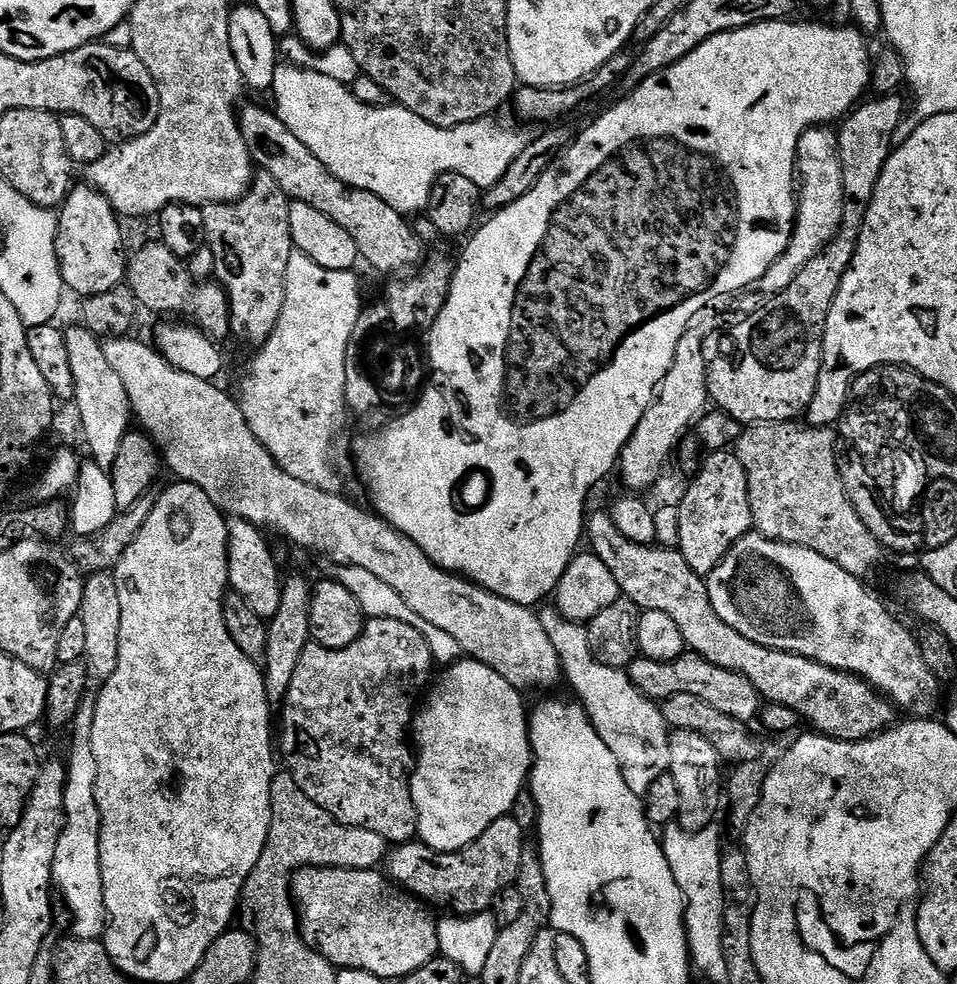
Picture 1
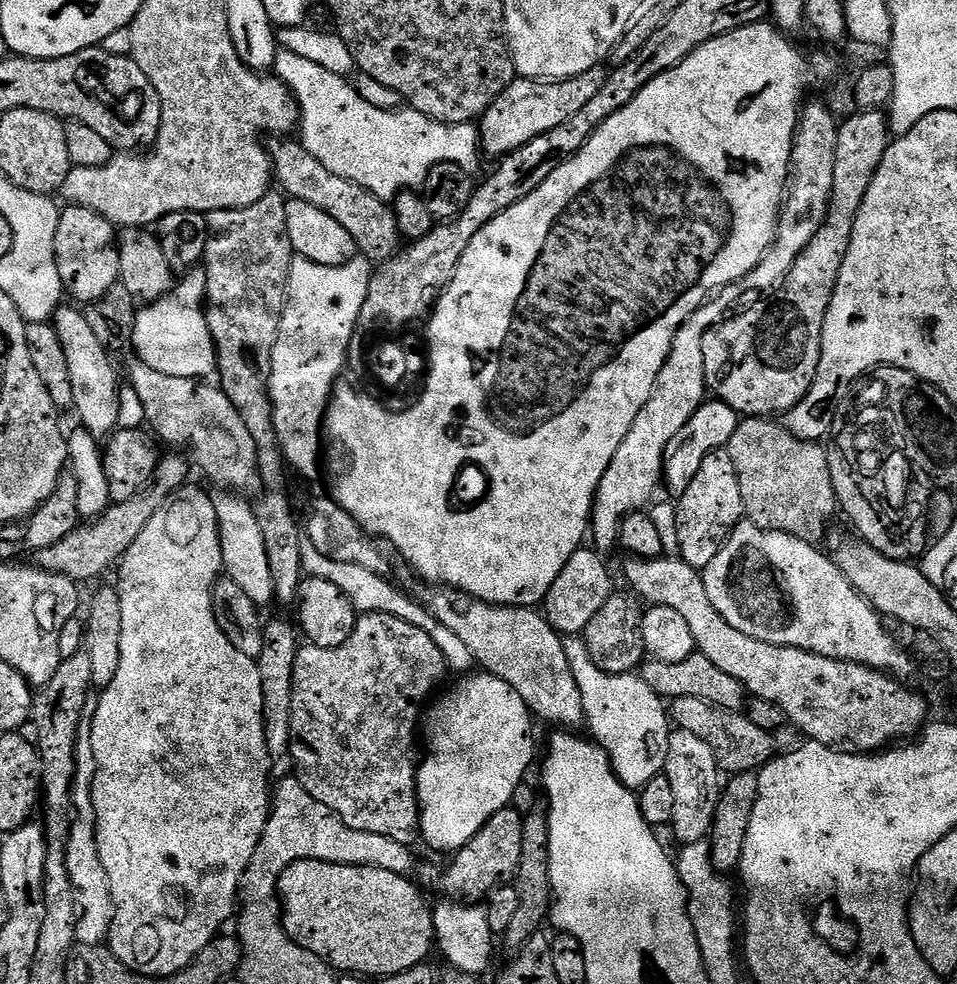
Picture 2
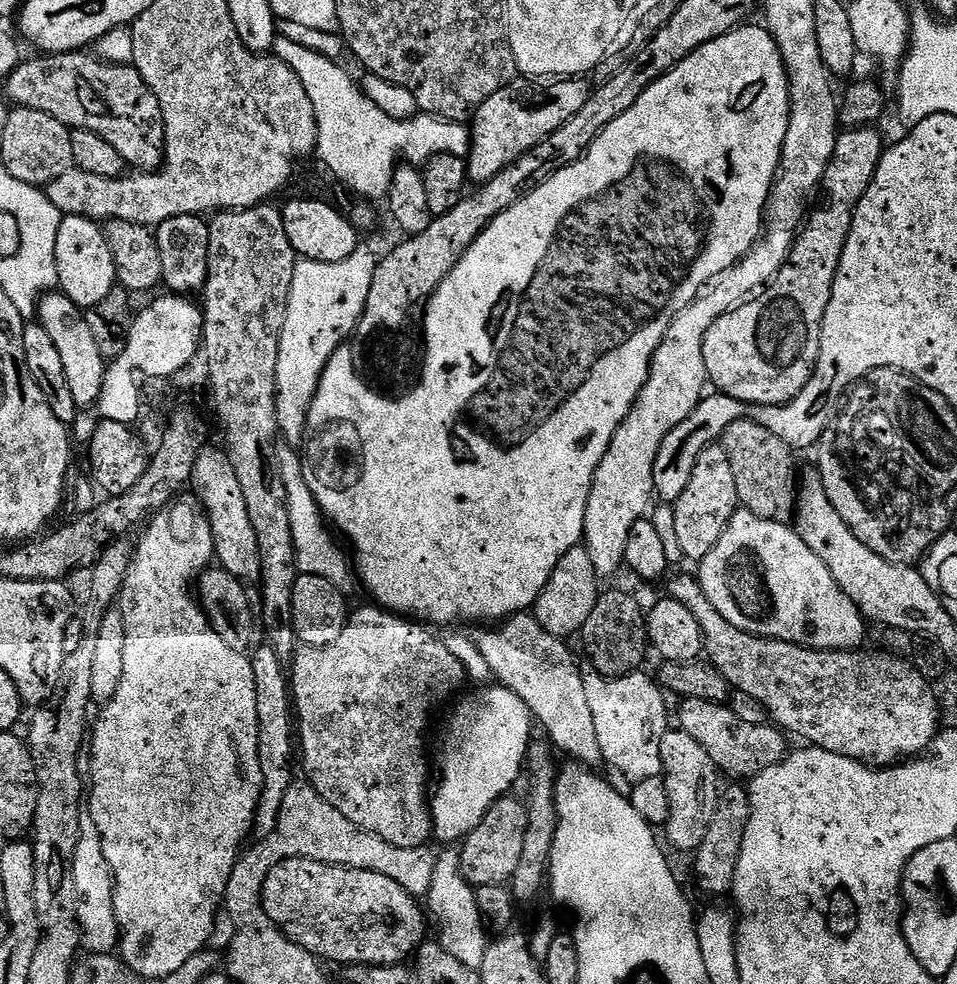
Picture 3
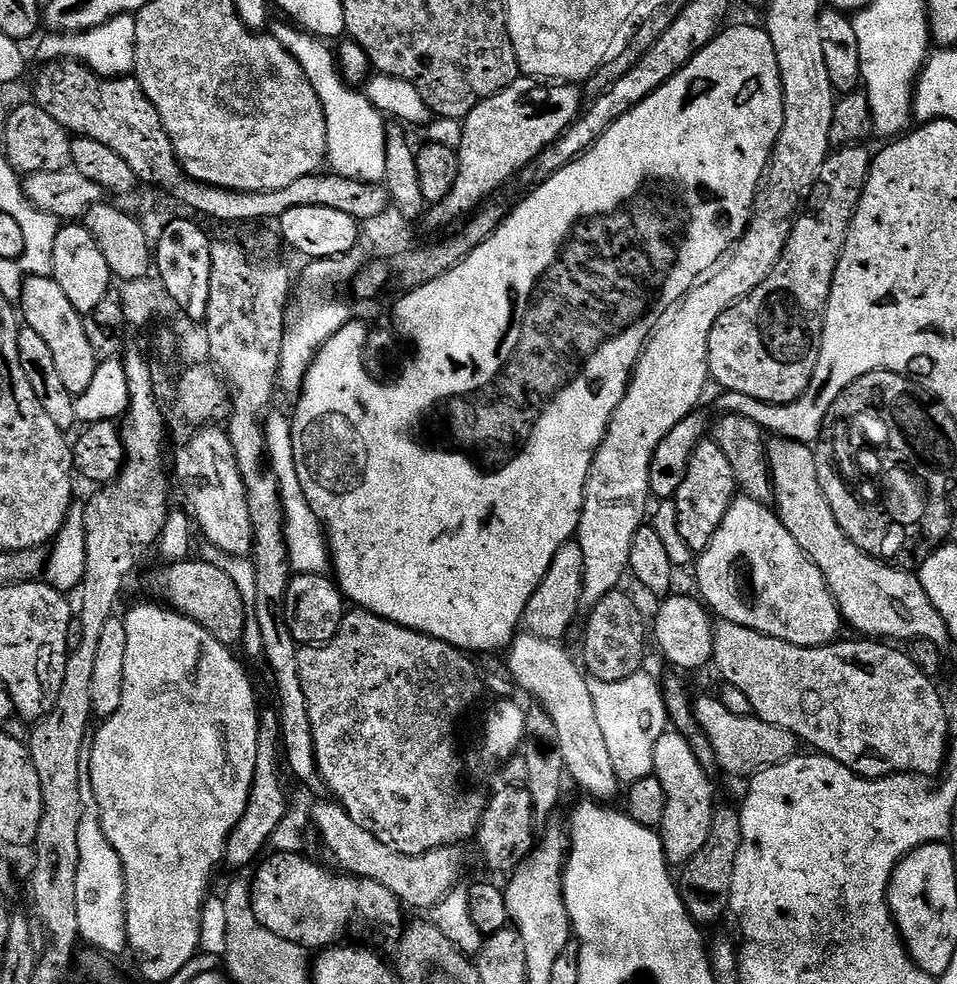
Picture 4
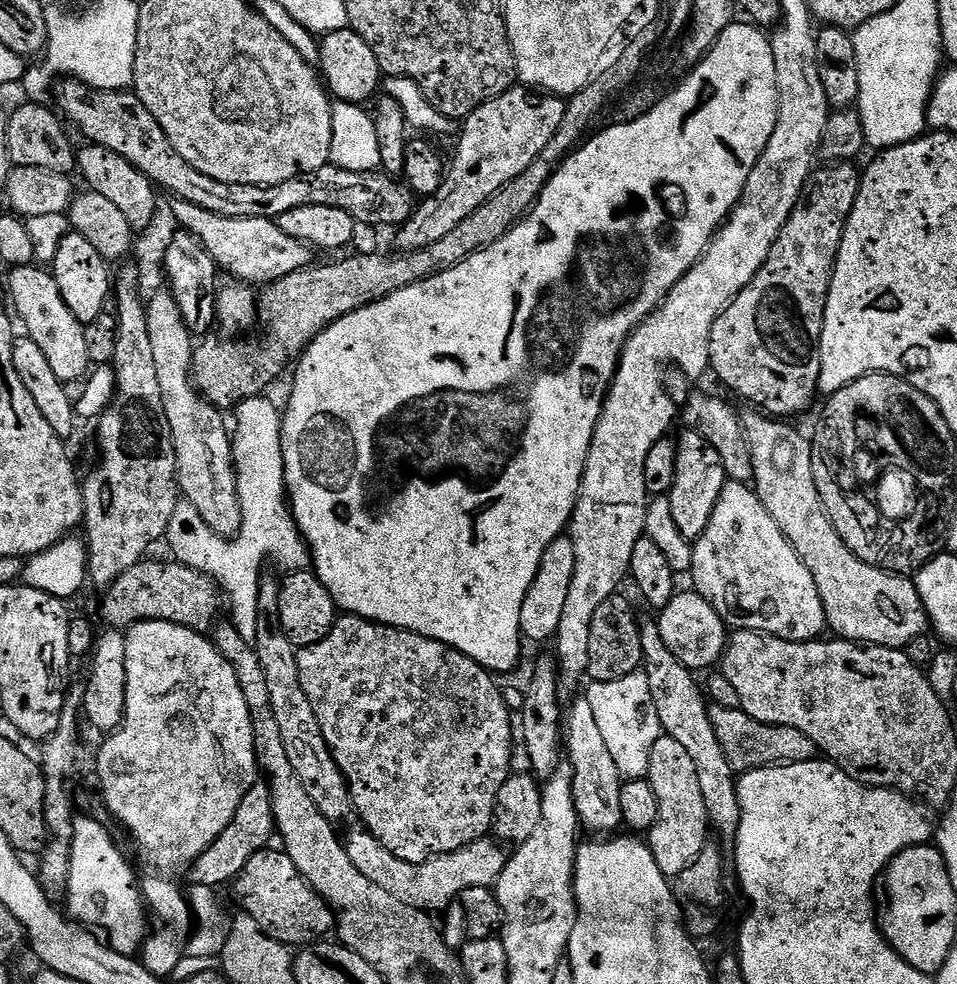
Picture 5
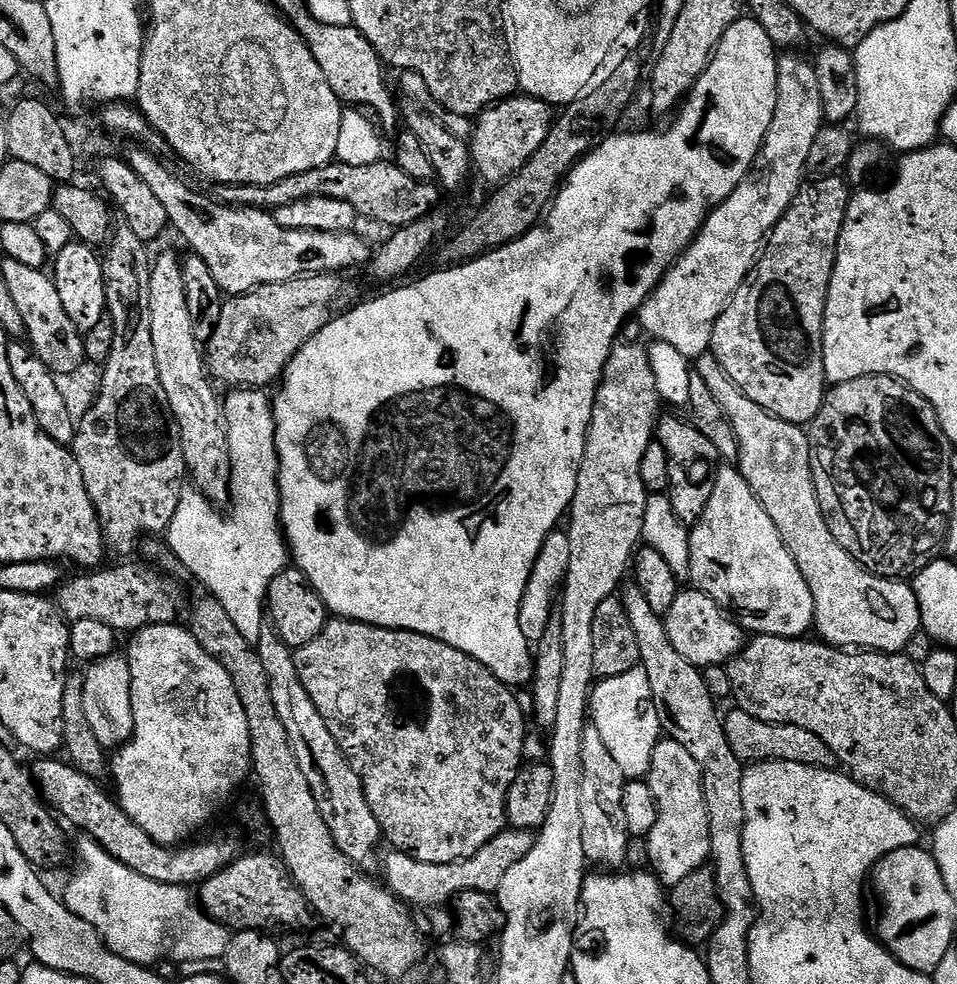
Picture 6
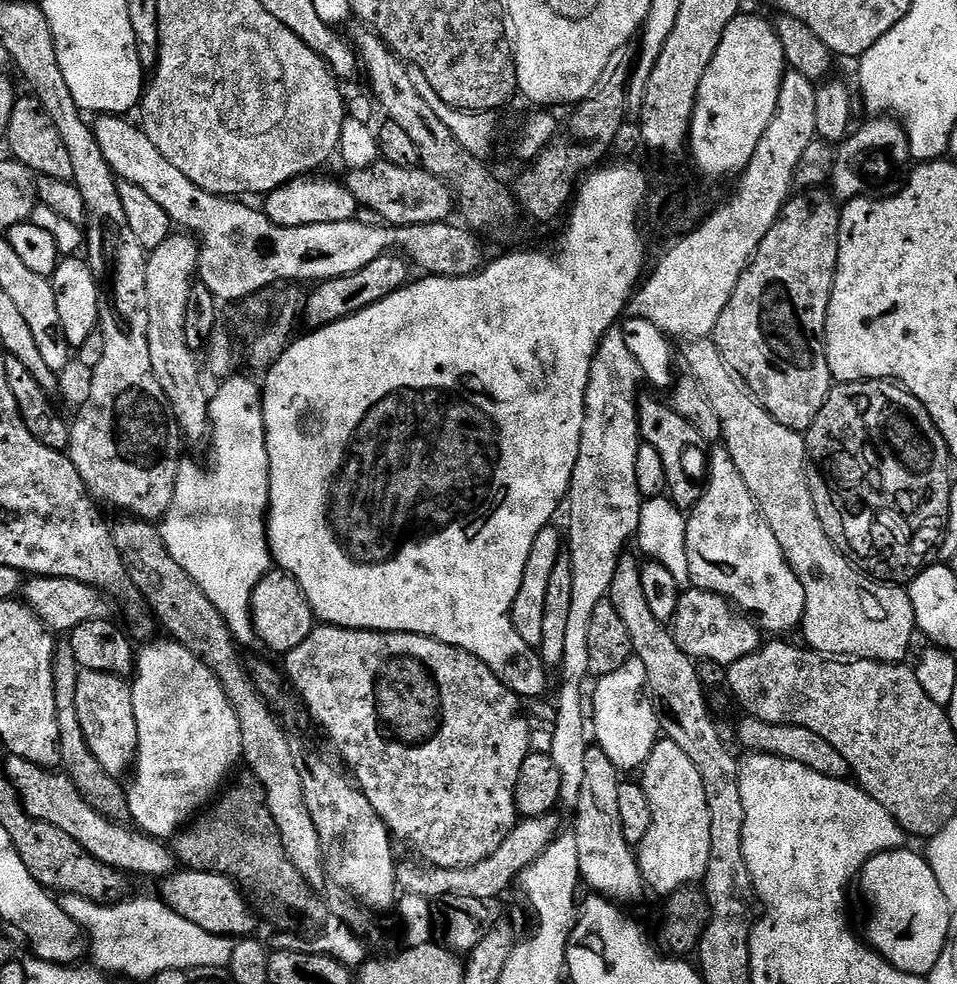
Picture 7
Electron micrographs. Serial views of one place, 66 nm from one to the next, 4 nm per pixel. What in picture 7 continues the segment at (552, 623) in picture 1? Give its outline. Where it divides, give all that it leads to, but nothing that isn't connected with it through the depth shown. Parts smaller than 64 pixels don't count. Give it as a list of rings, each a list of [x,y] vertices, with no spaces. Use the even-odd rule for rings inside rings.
[[[633,658],[626,666],[618,666],[614,674],[601,676],[595,683],[596,689],[590,692],[590,724],[597,745],[614,762],[617,771],[641,769],[661,733],[660,719],[648,695],[646,666]]]

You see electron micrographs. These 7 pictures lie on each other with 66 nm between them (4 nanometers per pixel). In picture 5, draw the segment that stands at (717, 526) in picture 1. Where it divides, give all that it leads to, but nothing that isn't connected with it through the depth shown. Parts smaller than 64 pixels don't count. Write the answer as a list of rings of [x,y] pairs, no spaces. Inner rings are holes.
[[[695,430],[684,432],[680,440],[675,441],[676,469],[674,470],[674,486],[668,491],[666,499],[670,502],[670,511],[674,513],[674,523],[682,538],[695,542],[696,539],[710,526],[710,518],[714,515],[714,506],[718,506],[718,498],[722,495],[724,484],[729,478],[722,466],[722,457],[718,450],[702,438]]]

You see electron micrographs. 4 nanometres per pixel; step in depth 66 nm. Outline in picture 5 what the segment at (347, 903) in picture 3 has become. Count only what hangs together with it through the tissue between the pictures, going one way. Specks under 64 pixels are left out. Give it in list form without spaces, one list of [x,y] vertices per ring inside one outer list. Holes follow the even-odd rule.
[[[265,850],[254,854],[250,862],[246,862],[246,870],[236,877],[234,889],[236,888],[236,900],[240,903],[239,911],[245,916],[254,918],[258,922],[260,929],[270,938],[274,938],[279,944],[289,946],[311,946],[317,942],[323,941],[328,931],[334,928],[334,913],[329,908],[327,902],[313,890],[302,878],[298,866],[290,862],[290,858],[282,850]]]

